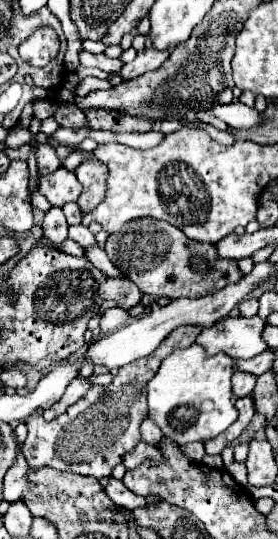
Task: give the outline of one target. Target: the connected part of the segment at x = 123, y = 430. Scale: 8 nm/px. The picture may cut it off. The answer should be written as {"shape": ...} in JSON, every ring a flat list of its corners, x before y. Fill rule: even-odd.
{"shape":[[195,325,177,327,177,331,173,331,173,335,169,335,169,339,165,339,165,343,161,343,157,351,153,351,153,355,147,355,145,359,137,359,121,367,113,377,111,385,91,387,85,397,67,407,67,411,53,421,45,421,43,415,37,413,31,415,25,421,29,435,21,447,21,453,25,455,29,467,53,467,77,475,93,475,97,479,109,477,113,467,123,461,123,455,141,441,139,425,147,417,147,381,153,379,161,361,167,355,171,355,175,349,189,347,191,343,195,343,201,331,203,327]]}

